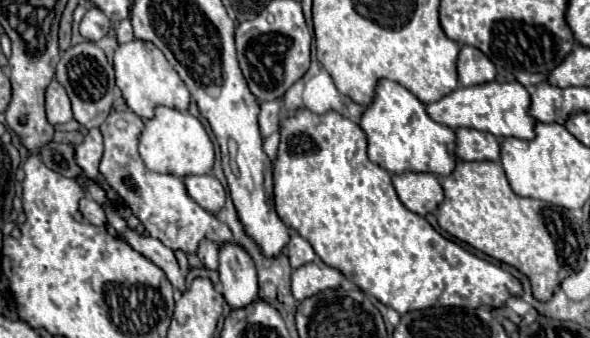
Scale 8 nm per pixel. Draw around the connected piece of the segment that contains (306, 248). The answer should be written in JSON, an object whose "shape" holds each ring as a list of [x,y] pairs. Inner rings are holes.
{"shape":[[[299,235],[291,237],[291,241],[287,243],[285,253],[287,253],[293,269],[297,269],[297,267],[301,267],[301,265],[307,265],[307,263],[311,263],[311,261],[315,259],[313,247],[311,247],[303,237],[299,237]]]}

